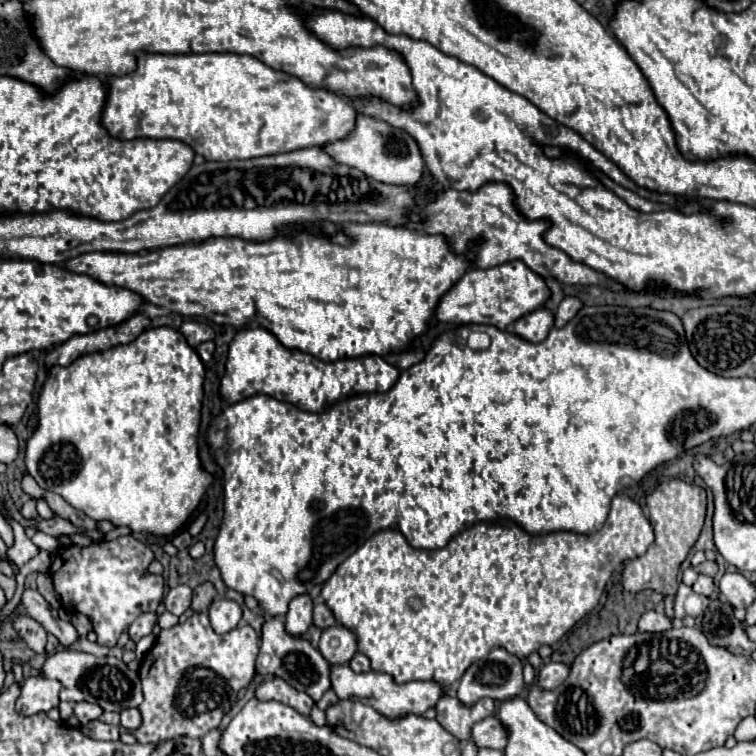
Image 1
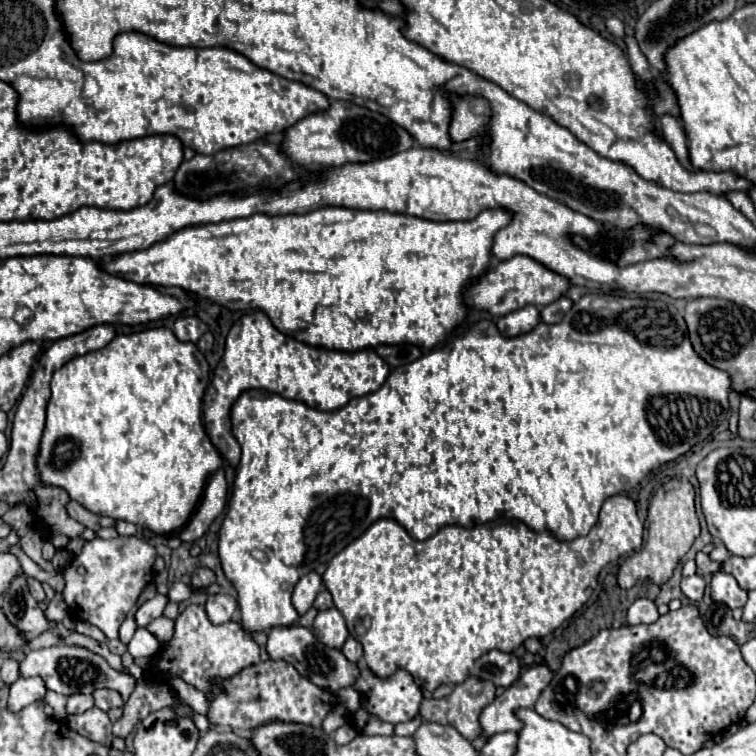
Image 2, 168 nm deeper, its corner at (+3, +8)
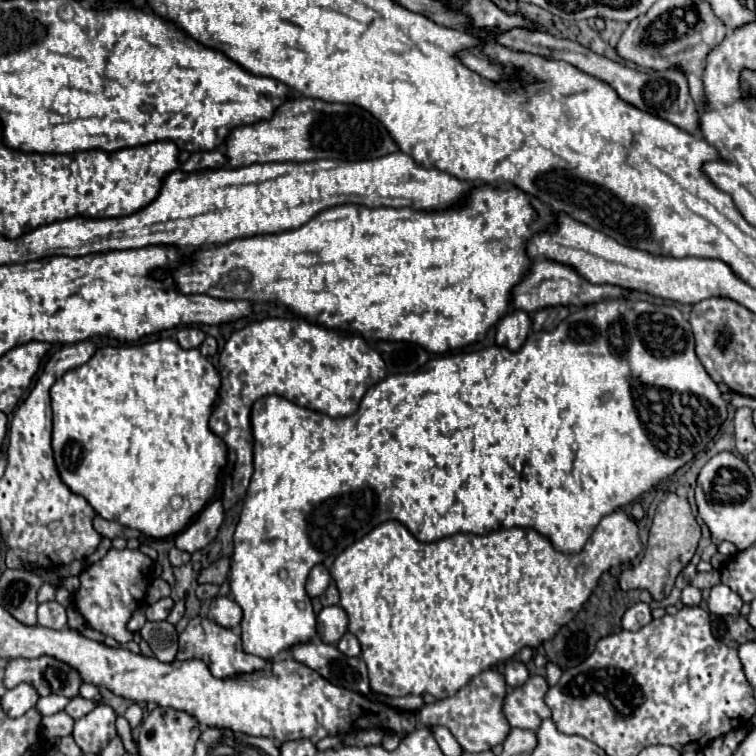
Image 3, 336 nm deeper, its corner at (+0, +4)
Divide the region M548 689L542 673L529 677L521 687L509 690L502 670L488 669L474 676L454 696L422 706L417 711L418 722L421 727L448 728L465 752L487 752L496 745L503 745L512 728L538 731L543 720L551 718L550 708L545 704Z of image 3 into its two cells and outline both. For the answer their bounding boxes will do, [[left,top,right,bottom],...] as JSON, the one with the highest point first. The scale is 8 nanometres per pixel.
[[417,669,512,754],[503,673,551,731]]

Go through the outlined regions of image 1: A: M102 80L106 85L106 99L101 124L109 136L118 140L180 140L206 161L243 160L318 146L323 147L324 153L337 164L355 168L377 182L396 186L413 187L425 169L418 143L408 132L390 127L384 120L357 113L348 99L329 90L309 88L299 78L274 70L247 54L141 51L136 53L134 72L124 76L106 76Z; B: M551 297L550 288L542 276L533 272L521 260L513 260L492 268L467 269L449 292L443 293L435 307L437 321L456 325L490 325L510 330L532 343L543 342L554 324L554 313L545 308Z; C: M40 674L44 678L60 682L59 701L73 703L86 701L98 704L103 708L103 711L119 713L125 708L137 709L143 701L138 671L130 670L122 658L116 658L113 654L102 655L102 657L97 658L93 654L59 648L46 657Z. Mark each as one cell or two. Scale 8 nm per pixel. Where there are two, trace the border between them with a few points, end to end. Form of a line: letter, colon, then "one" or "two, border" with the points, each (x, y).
A: two, border (356, 112), (351, 130), (346, 135), (328, 142), (323, 147)
B: two, border (544, 307), (535, 308), (519, 316), (513, 322), (510, 329)
C: one

